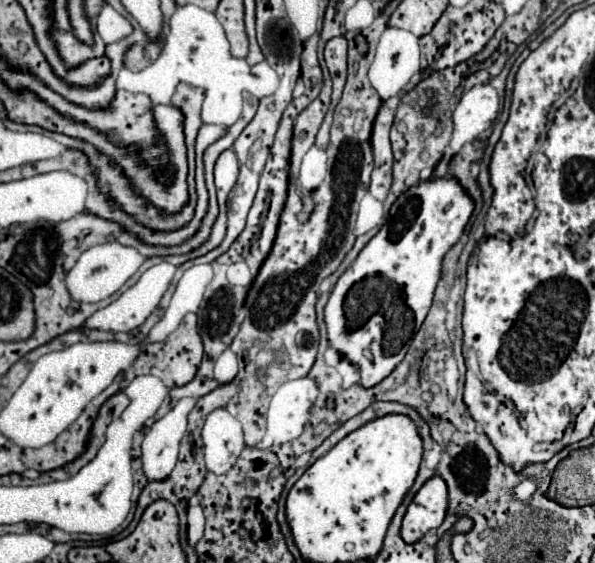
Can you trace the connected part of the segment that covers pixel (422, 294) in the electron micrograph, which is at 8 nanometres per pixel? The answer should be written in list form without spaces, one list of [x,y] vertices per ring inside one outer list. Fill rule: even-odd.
[[[456,179],[416,185],[410,193],[398,197],[386,225],[338,279],[324,309],[328,345],[358,367],[364,389],[384,381],[404,359],[410,339],[432,305],[442,257],[460,239],[472,211],[474,203]],[[364,351],[370,351],[374,363],[364,357]]]

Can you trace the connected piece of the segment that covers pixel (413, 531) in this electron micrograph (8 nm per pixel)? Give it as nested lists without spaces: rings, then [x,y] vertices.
[[[440,477],[428,479],[422,489],[412,499],[404,521],[402,521],[402,539],[406,543],[420,541],[428,531],[436,529],[446,515],[448,489]]]

